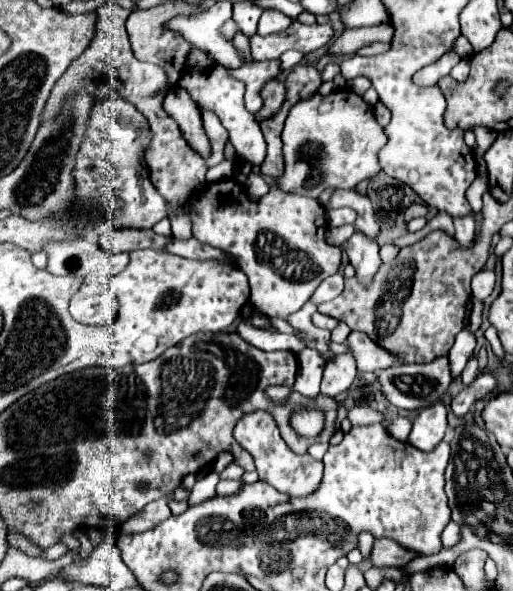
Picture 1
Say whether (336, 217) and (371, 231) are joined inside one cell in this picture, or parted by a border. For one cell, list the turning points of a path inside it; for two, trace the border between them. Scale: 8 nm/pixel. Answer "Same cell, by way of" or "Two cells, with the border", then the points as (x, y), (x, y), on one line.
Two cells, with the border (326, 211), (331, 211), (331, 209), (341, 209), (343, 207), (354, 209), (356, 213), (356, 221), (354, 224)

